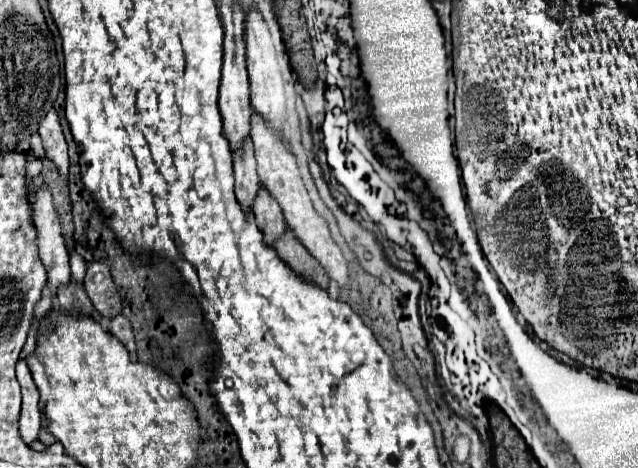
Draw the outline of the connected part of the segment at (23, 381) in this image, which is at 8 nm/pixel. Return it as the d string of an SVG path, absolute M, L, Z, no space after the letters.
M16 366L16 376L18 382L22 386L22 412L20 412L20 420L18 420L18 430L22 440L32 446L32 442L38 440L38 432L40 432L40 406L38 406L38 388L32 380L30 370L24 366Z

